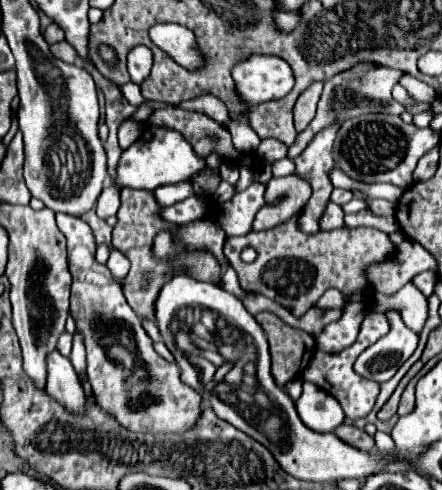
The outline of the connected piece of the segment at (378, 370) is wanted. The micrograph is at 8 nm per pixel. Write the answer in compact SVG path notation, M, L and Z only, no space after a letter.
M390 311L390 333L378 339L372 347L362 351L354 363L354 371L378 383L384 383L394 377L400 365L416 351L418 347L418 333L408 329L398 313Z

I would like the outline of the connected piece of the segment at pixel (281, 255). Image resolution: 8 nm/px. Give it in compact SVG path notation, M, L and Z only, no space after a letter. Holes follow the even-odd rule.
M294 215L288 219L288 223L280 223L280 227L260 233L250 231L244 237L228 239L228 247L224 243L223 253L234 265L240 277L240 285L248 293L270 297L272 301L292 311L292 315L300 317L310 307L314 307L330 287L340 289L348 301L370 301L370 297L364 295L364 289L368 287L364 269L370 263L388 259L394 253L394 245L384 231L374 227L340 227L308 235L298 229L298 215ZM244 247L254 247L258 251L258 259L254 263L244 263L240 259L240 251Z

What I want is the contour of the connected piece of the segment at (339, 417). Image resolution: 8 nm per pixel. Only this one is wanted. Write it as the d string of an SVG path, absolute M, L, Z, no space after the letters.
M304 383L304 391L300 399L296 401L296 409L300 419L318 433L334 431L344 421L344 411L332 395L326 395L326 391L320 391L314 383Z

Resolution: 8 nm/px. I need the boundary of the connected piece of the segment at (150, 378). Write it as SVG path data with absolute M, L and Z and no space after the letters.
M56 213L56 223L58 229L64 233L66 241L68 241L68 263L70 263L70 273L74 277L72 283L72 295L70 295L70 311L76 319L76 327L82 331L84 335L84 345L86 345L86 371L88 371L88 379L92 389L96 391L98 403L100 407L114 415L120 425L124 425L130 431L144 431L144 433L182 433L190 427L194 427L194 423L200 417L200 403L202 397L192 391L192 387L184 385L180 381L180 369L174 363L164 361L152 347L152 339L146 335L146 331L142 329L140 317L132 311L132 307L128 307L122 287L114 281L114 277L110 275L106 265L96 263L94 253L96 253L96 239L92 235L92 229L88 227L88 223L84 223L80 217L72 217L66 213Z

